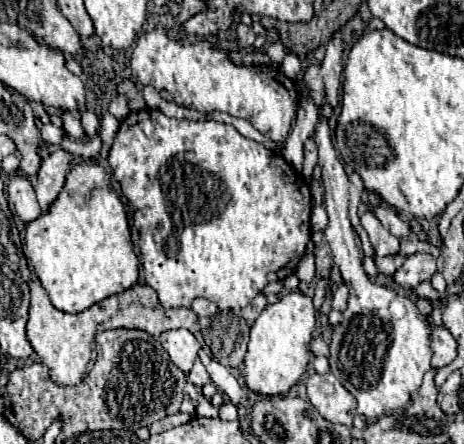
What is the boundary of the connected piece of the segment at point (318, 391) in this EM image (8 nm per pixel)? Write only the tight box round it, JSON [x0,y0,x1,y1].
[306,372,356,428]

